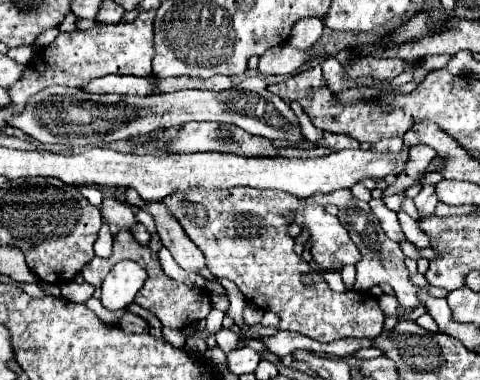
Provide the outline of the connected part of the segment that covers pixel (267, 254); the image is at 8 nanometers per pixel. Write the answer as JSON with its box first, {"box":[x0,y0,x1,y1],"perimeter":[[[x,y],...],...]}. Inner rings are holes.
{"box":[164,186,384,342],"perimeter":[[[236,186],[232,190],[188,190],[188,194],[170,194],[164,198],[170,214],[180,222],[188,238],[204,252],[208,270],[216,278],[232,280],[246,300],[260,310],[272,310],[280,316],[278,330],[292,330],[304,336],[310,336],[318,342],[332,342],[346,336],[354,338],[376,338],[384,328],[384,314],[378,306],[378,300],[372,294],[360,294],[356,290],[334,292],[328,288],[328,282],[322,274],[314,272],[308,262],[304,262],[294,252],[294,240],[286,234],[288,222],[284,220],[286,212],[296,210],[298,198],[282,190],[258,190]],[[302,272],[314,272],[314,286],[304,288],[300,282]]]}

